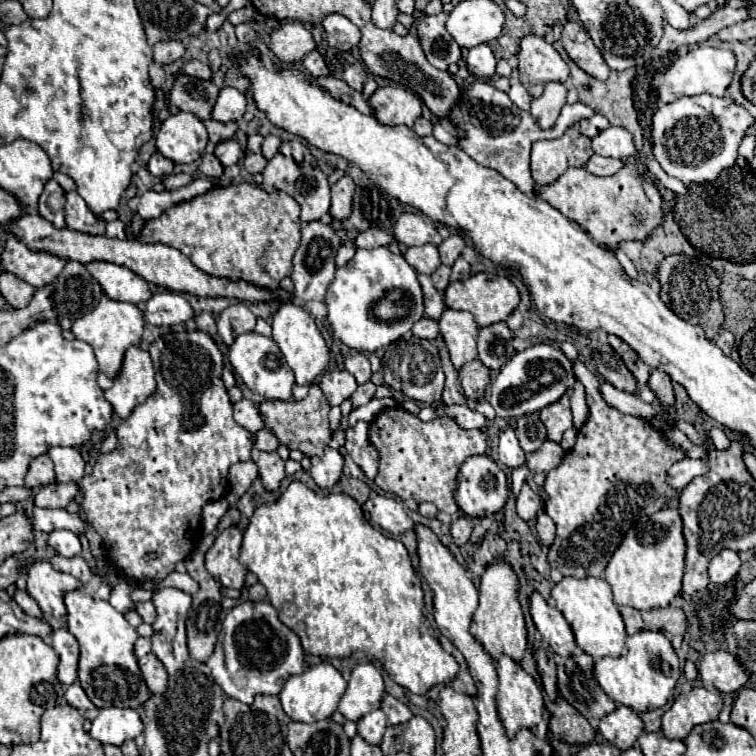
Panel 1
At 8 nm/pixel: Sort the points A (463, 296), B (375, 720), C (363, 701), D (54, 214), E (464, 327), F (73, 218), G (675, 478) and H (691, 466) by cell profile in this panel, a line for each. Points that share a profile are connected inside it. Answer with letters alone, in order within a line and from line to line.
A
B
C
D
E
F
G H

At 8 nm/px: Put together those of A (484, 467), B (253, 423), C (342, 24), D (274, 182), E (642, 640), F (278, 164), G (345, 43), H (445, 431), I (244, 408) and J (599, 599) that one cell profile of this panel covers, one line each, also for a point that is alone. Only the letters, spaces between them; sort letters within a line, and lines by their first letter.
A
B I
C G
D F
E
H
J

